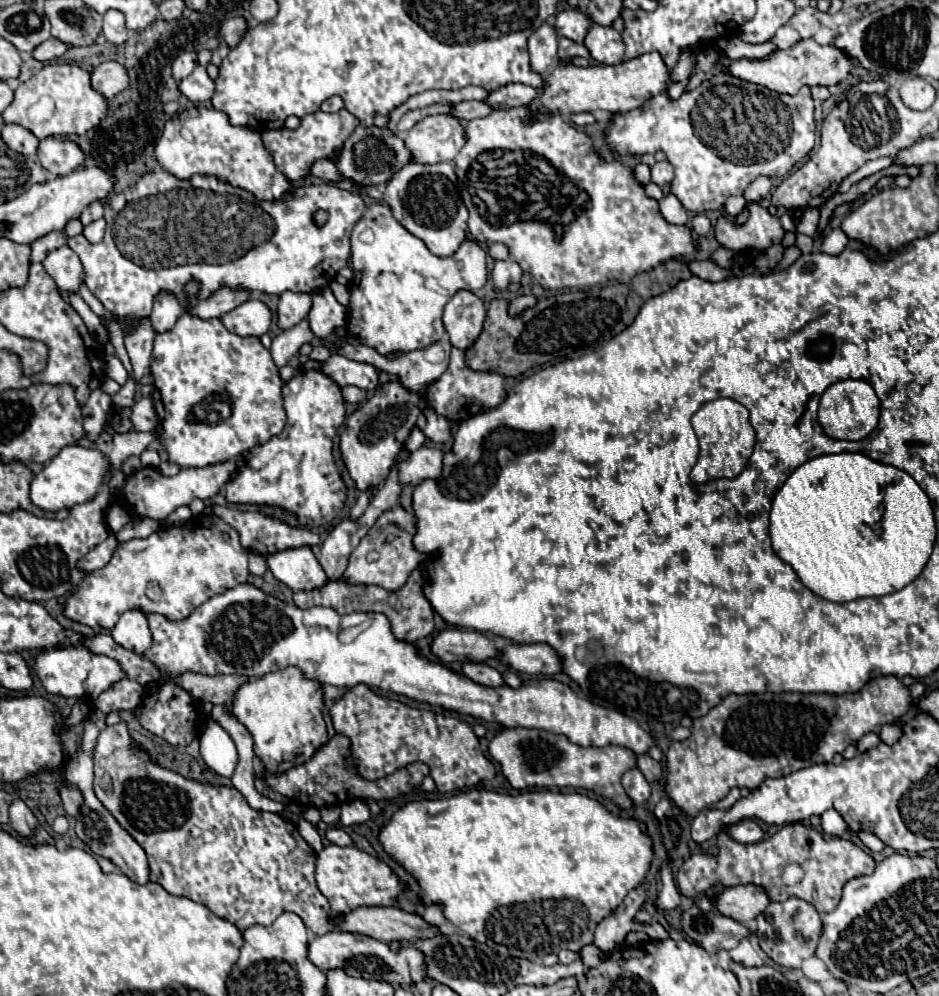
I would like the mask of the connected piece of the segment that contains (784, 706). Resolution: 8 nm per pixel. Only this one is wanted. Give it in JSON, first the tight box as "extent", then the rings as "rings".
{"extent":[667,676,911,816],"rings":[[[881,676],[867,682],[867,686],[855,694],[731,694],[719,706],[711,708],[703,718],[693,720],[691,736],[683,742],[671,742],[667,752],[667,796],[687,814],[697,816],[703,808],[719,802],[733,786],[757,790],[765,778],[781,778],[795,770],[831,760],[837,752],[843,752],[849,744],[867,732],[879,732],[883,724],[899,720],[907,708],[911,708],[909,690],[895,676]]]}

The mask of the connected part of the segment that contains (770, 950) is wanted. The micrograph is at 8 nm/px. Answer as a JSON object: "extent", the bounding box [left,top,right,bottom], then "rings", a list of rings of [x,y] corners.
{"extent":[757,898,823,968],"rings":[[[789,898],[785,902],[771,902],[765,912],[757,916],[757,932],[763,952],[785,968],[801,968],[801,962],[815,954],[823,934],[823,922],[813,904]]]}

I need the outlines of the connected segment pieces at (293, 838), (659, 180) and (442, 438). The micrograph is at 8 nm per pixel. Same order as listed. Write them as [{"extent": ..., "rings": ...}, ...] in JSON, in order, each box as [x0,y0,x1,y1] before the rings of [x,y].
[{"extent":[93,722,335,934],"rings":[[[119,722],[119,724],[113,724],[113,726],[105,726],[101,732],[99,732],[99,738],[97,738],[97,746],[95,746],[95,752],[93,752],[93,762],[95,762],[95,796],[103,802],[103,806],[115,816],[115,820],[135,838],[135,842],[145,850],[147,854],[147,860],[149,860],[149,876],[151,880],[159,882],[167,892],[175,894],[175,896],[185,896],[193,902],[199,902],[199,904],[205,904],[213,914],[217,914],[219,918],[227,918],[229,922],[233,922],[237,928],[245,930],[249,926],[269,926],[275,922],[275,918],[281,914],[281,912],[295,912],[297,916],[303,918],[305,926],[313,932],[313,934],[327,934],[327,932],[333,932],[335,930],[335,924],[333,920],[329,918],[329,906],[327,906],[327,898],[319,892],[317,884],[315,884],[315,850],[301,838],[299,830],[297,830],[297,824],[281,814],[273,814],[273,812],[261,812],[261,810],[253,810],[247,800],[243,798],[243,794],[239,790],[235,790],[233,786],[211,786],[207,782],[197,782],[197,780],[189,780],[185,776],[181,776],[179,772],[173,772],[173,770],[167,770],[163,768],[159,762],[151,760],[149,752],[139,748],[137,742],[131,738],[129,734],[129,728],[125,722]]]},{"extent":[651,160,673,186],"rings":[[[667,160],[655,162],[651,168],[651,182],[655,182],[657,186],[665,186],[671,184],[671,180],[673,180],[673,166]]]},{"extent":[423,408,453,444],"rings":[[[425,408],[425,416],[427,416],[427,426],[423,430],[425,436],[433,442],[439,442],[439,444],[451,444],[453,442],[453,434],[451,434],[453,422],[449,422],[443,416],[437,416],[429,408]]]}]

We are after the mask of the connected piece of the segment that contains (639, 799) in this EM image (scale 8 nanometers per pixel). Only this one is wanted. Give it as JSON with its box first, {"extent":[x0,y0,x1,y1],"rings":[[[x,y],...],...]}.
{"extent":[623,768,651,804],"rings":[[[631,768],[623,774],[623,788],[635,804],[643,804],[651,796],[651,788],[637,768]]]}

